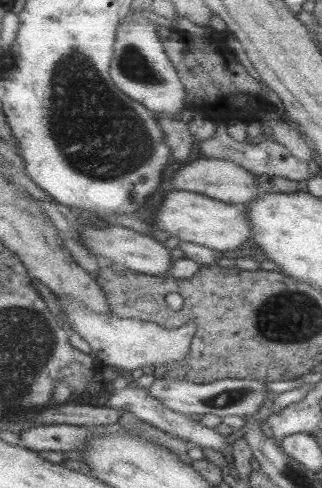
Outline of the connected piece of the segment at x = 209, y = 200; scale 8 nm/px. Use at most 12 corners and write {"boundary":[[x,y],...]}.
{"boundary":[[170,190],[156,228],[235,251],[253,239],[244,205]]}

